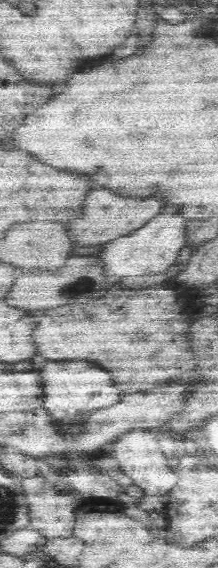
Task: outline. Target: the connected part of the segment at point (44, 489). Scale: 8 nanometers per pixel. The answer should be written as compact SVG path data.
M42 477L21 481L28 507L28 526L49 539L70 537L74 525L74 509L82 497L58 495Z

